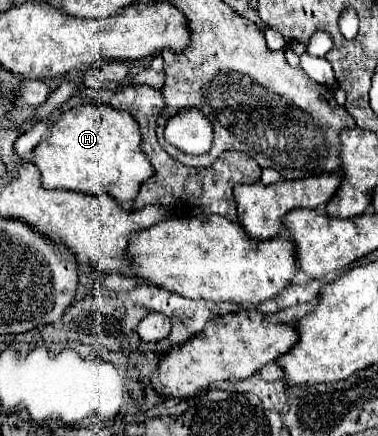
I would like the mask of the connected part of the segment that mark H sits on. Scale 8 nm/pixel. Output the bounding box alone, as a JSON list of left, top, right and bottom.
[32,105,154,203]

